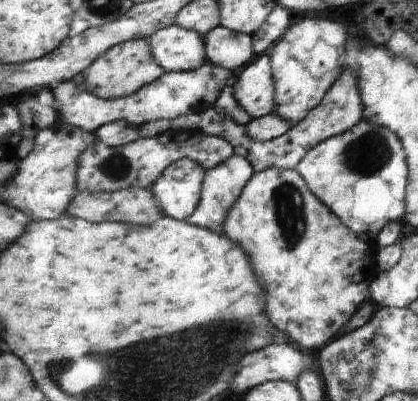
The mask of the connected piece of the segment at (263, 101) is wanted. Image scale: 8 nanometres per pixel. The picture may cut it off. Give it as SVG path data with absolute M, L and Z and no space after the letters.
M268 52L244 68L233 88L236 102L252 119L261 118L276 110L276 84L272 78Z

